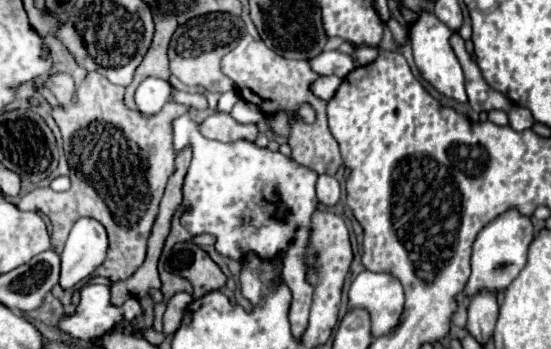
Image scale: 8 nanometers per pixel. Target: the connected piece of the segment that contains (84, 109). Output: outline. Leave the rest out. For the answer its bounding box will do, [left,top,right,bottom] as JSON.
[16,72,188,282]

